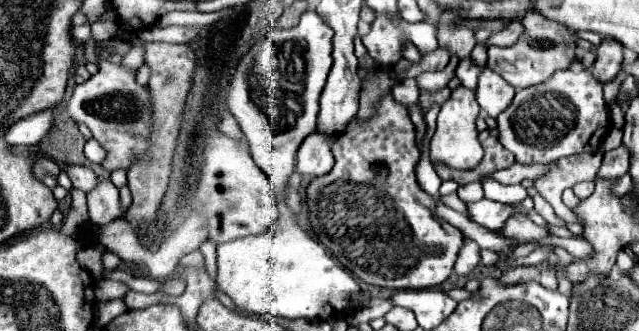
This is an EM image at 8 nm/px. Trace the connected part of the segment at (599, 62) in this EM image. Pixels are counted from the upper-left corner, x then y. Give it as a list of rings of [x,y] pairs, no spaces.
[[[603,37],[603,43],[597,47],[597,59],[593,63],[593,75],[605,83],[617,77],[623,63],[623,45],[615,39]]]

